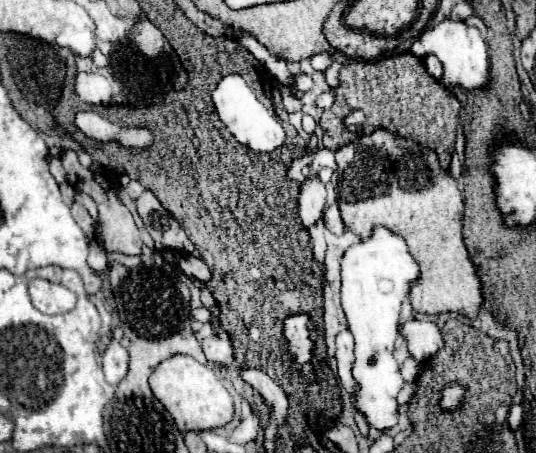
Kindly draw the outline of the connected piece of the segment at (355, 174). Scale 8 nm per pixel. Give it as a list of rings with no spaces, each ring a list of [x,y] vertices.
[[[376,130],[336,150],[336,164],[340,174],[338,180],[340,214],[346,228],[364,240],[368,238],[368,234],[372,234],[376,226],[388,226],[388,230],[396,230],[396,234],[400,234],[408,242],[408,250],[412,250],[412,256],[420,266],[420,278],[410,286],[412,308],[420,314],[456,312],[468,318],[476,318],[478,308],[482,304],[482,294],[480,294],[480,280],[476,276],[476,268],[470,262],[468,250],[462,242],[464,204],[456,180],[446,170],[440,168],[436,154],[430,148],[424,148],[412,140],[396,138],[386,130]]]

